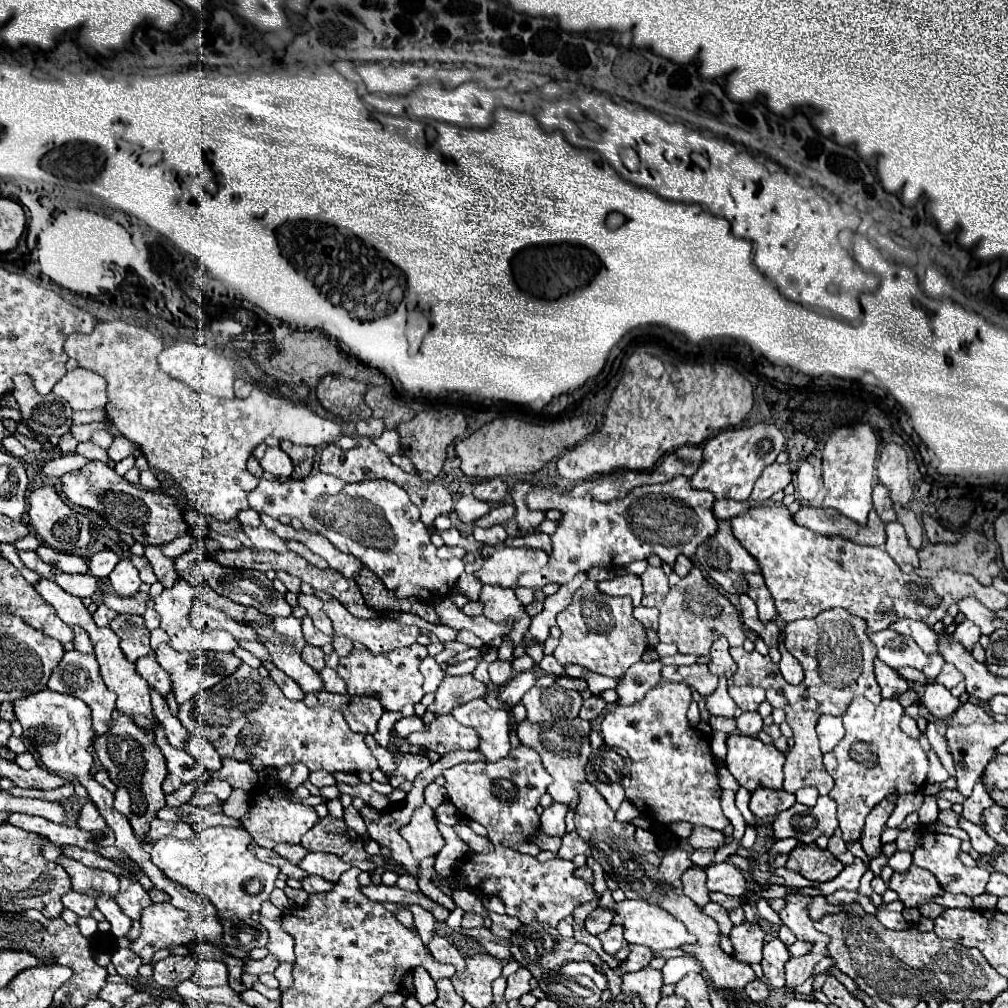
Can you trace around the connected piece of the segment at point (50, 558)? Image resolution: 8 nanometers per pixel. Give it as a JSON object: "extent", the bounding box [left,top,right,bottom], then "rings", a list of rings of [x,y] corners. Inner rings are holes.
{"extent":[36,545,88,573],"rings":[[[40,545],[36,549],[38,557],[46,563],[50,563],[54,569],[62,571],[62,573],[88,573],[88,565],[86,559],[78,557],[78,555],[68,555],[68,553],[58,553],[48,545]]]}

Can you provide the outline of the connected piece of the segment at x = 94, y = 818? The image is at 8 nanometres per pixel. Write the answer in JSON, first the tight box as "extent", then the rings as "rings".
{"extent":[78,801,104,831],"rings":[[[88,801],[82,809],[80,809],[80,819],[78,819],[78,827],[86,829],[86,831],[96,831],[96,829],[104,829],[104,817],[100,817],[100,813],[96,813],[96,805],[92,805],[92,801]]]}

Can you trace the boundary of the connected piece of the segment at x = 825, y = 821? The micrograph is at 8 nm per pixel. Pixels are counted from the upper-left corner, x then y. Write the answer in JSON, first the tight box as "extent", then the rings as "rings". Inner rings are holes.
{"extent":[772,797,838,843],"rings":[[[818,797],[814,807],[796,803],[778,813],[772,827],[776,839],[794,837],[800,843],[814,843],[820,835],[832,837],[832,833],[838,829],[836,801],[830,797]]]}

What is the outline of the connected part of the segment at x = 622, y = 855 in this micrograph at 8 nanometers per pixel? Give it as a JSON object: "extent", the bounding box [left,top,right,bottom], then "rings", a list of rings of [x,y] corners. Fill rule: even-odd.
{"extent":[574,783,756,993],"rings":[[[590,783],[578,785],[576,789],[580,793],[580,803],[574,813],[576,831],[590,845],[592,857],[620,885],[620,889],[626,893],[626,897],[628,899],[646,899],[646,901],[660,905],[664,911],[668,911],[678,921],[682,921],[686,925],[688,933],[698,937],[698,941],[694,945],[684,947],[684,953],[692,955],[702,965],[706,977],[712,981],[712,985],[716,989],[728,991],[728,993],[740,993],[744,989],[744,985],[754,981],[756,975],[754,975],[752,967],[734,961],[730,955],[726,955],[722,951],[720,937],[718,937],[718,933],[720,933],[718,923],[712,917],[704,915],[702,909],[690,897],[686,897],[680,889],[672,889],[662,883],[664,879],[660,877],[660,869],[658,869],[660,857],[656,853],[646,853],[644,849],[640,849],[636,845],[636,841],[634,841],[636,827],[632,823],[616,823],[614,811],[608,807],[606,799]]]}

